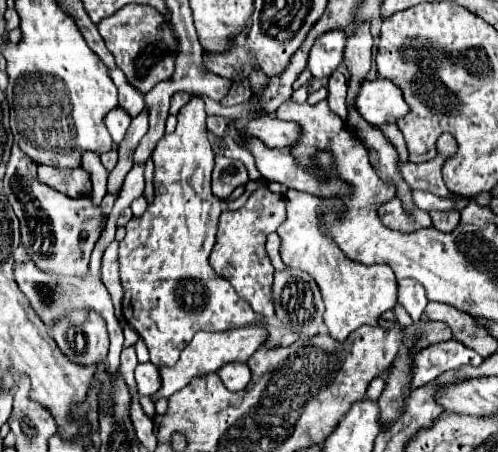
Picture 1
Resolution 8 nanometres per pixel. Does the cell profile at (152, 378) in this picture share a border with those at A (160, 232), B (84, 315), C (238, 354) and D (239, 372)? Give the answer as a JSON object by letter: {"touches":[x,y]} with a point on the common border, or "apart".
{"A":{"touches":[153,363]},"B":"apart","C":{"touches":[161,382]},"D":"apart"}

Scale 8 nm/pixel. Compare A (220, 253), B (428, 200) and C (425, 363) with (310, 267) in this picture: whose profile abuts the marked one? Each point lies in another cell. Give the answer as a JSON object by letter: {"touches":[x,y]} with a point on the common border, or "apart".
{"A":{"touches":[285,210]},"B":"apart","C":"apart"}

